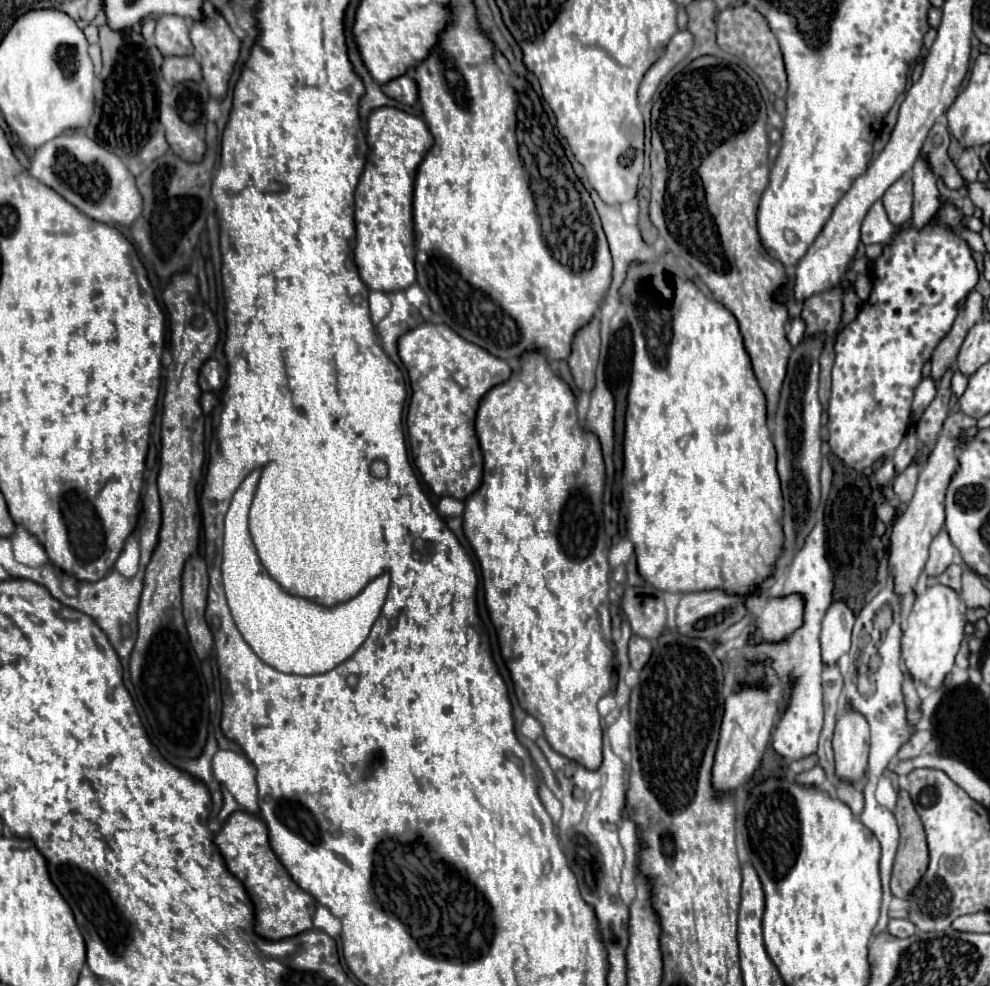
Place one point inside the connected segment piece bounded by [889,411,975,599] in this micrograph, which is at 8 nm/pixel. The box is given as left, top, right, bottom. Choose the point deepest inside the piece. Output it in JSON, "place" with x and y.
{"place":[914,530]}

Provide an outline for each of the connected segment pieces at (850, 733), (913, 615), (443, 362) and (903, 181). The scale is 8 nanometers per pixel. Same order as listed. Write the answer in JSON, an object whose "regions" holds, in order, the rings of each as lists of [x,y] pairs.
{"regions":[[[[845,707],[835,727],[833,751],[835,775],[845,777],[845,781],[863,783],[869,755],[869,725],[863,715]]],[[[945,585],[929,587],[923,595],[915,599],[907,617],[907,629],[901,637],[901,655],[913,681],[935,689],[945,683],[945,677],[951,673],[955,665],[955,655],[959,653],[961,641],[965,637],[965,621],[961,611],[963,607],[959,595]]],[[[423,323],[413,331],[401,335],[399,357],[409,371],[409,379],[413,387],[409,413],[407,413],[407,431],[409,431],[413,461],[435,495],[455,497],[459,501],[465,501],[469,495],[473,495],[479,489],[483,477],[483,455],[481,455],[479,439],[475,435],[475,417],[477,417],[479,403],[487,391],[491,391],[495,385],[505,383],[511,377],[513,369],[503,359],[493,357],[479,345],[461,339],[445,323],[439,325]]],[[[903,175],[895,181],[883,195],[883,205],[889,215],[889,221],[895,227],[901,227],[905,221],[911,219],[911,205],[913,205],[913,183],[909,175]]]]}

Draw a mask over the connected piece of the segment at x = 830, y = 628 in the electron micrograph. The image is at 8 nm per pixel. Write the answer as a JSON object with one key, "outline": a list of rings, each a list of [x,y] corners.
{"outline":[[[843,601],[831,603],[831,607],[823,617],[823,629],[821,629],[823,663],[833,665],[841,655],[849,651],[853,621],[855,615]]]}

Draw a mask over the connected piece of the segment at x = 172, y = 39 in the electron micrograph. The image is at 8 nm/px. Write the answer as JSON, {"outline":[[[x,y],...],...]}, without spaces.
{"outline":[[[163,15],[157,19],[155,43],[163,55],[191,55],[193,45],[189,39],[189,23],[185,17]]]}

